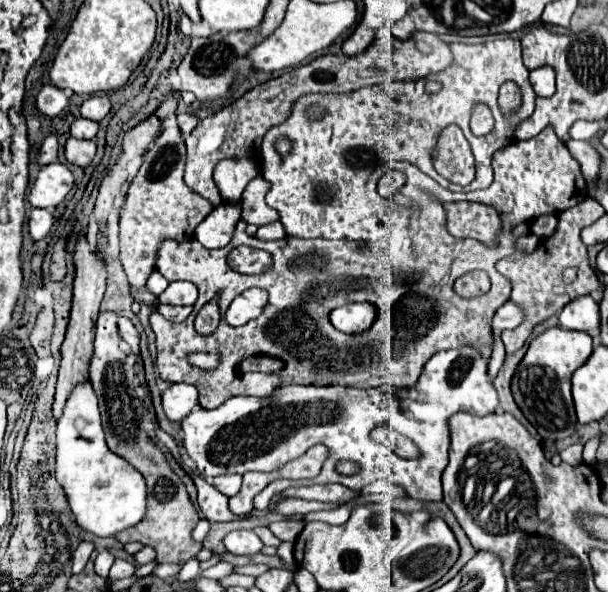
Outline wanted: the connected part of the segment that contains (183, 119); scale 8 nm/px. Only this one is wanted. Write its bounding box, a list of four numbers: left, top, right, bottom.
[178,113,198,135]

